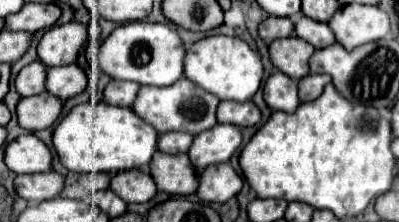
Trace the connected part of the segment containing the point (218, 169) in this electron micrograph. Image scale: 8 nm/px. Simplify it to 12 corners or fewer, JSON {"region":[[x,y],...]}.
{"region":[[229,162],[199,172],[197,196],[225,204],[241,190],[243,178]]}

